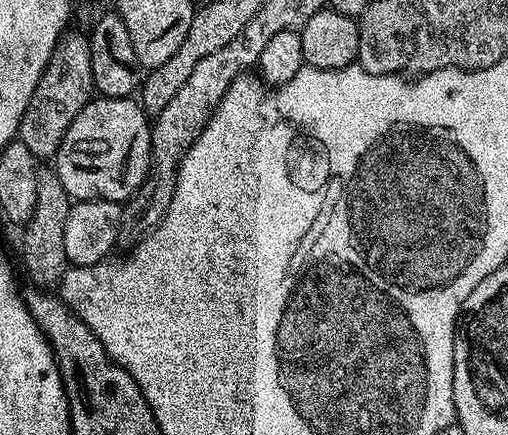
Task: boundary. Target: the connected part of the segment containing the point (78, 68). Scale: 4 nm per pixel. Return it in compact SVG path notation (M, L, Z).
M65 32L64 36L56 42L54 51L50 55L50 63L46 63L44 73L38 79L38 87L34 87L34 95L30 99L28 106L24 108L24 114L20 120L18 140L26 143L26 147L30 147L30 151L38 159L44 159L44 157L48 157L48 159L55 158L70 123L74 123L78 111L82 111L82 107L86 107L86 103L91 101L94 96L88 37L85 34L72 32Z

